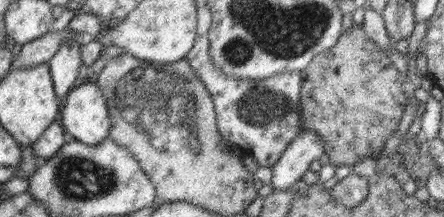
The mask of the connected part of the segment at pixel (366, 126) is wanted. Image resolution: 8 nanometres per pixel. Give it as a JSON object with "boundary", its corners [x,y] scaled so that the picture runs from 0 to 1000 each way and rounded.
{"boundary":[[[795,111],[764,161],[752,217],[709,253],[673,341],[680,359],[680,599],[707,604],[721,631],[743,756],[757,770],[784,765],[788,779],[815,747],[820,724],[833,728],[833,705],[856,710],[867,677],[865,604],[883,604],[878,631],[885,631],[905,558],[914,479],[932,447],[932,419],[948,401],[953,373],[950,355],[932,336],[901,332],[869,240],[845,189],[829,180],[813,115]]]}

